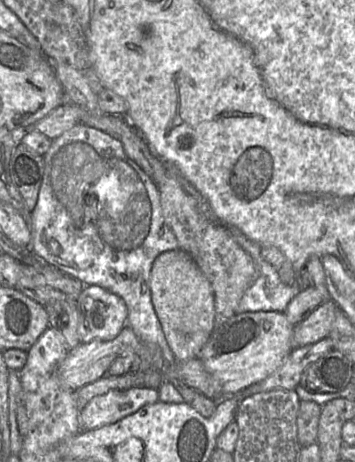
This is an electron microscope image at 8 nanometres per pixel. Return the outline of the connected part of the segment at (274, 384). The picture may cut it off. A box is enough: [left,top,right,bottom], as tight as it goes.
[254,336,333,393]

